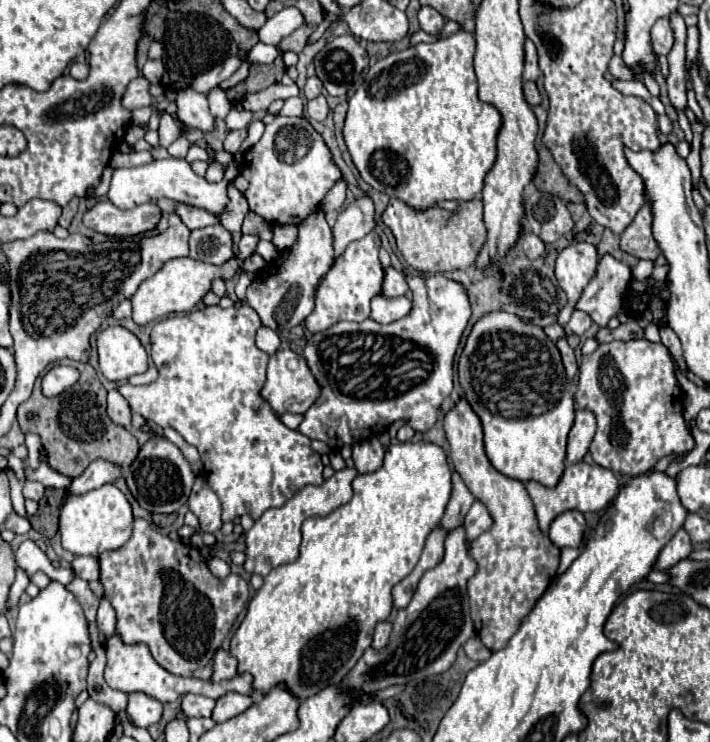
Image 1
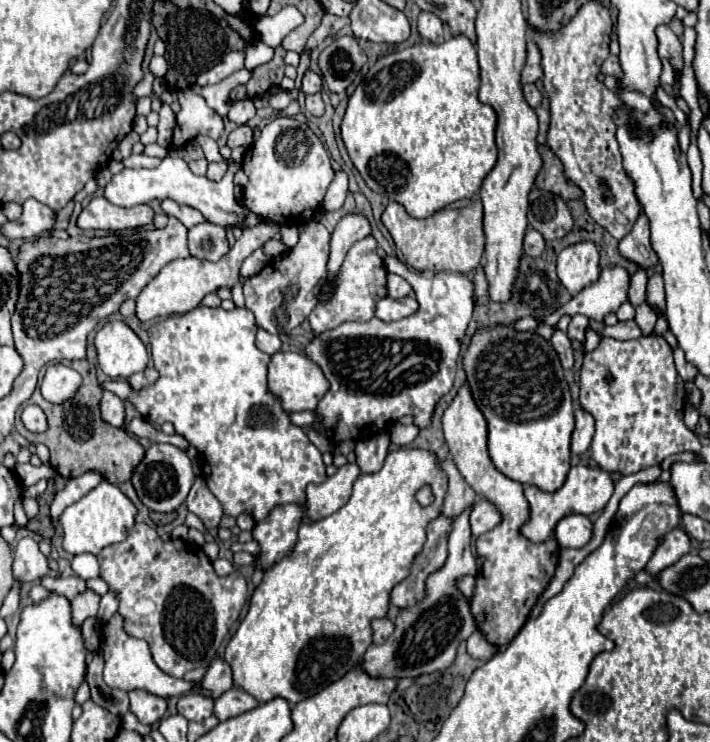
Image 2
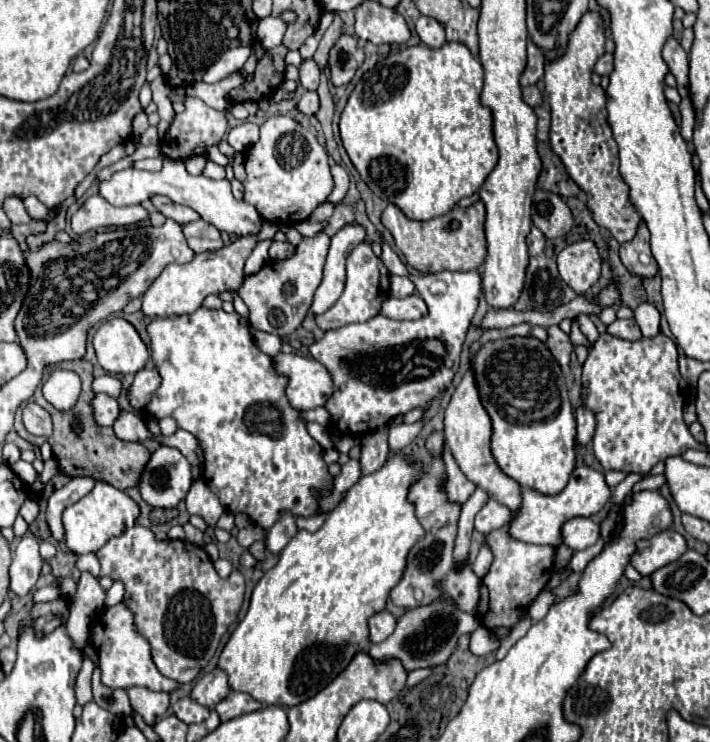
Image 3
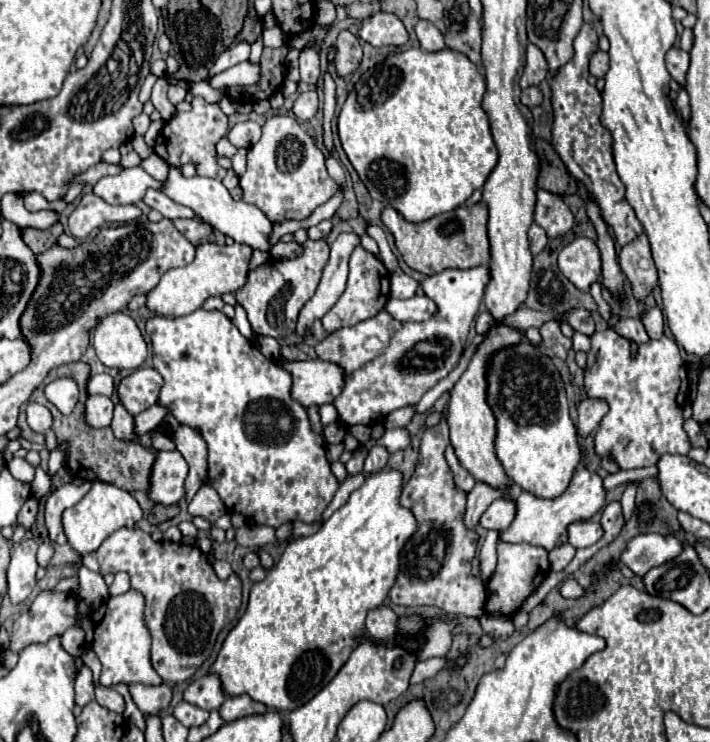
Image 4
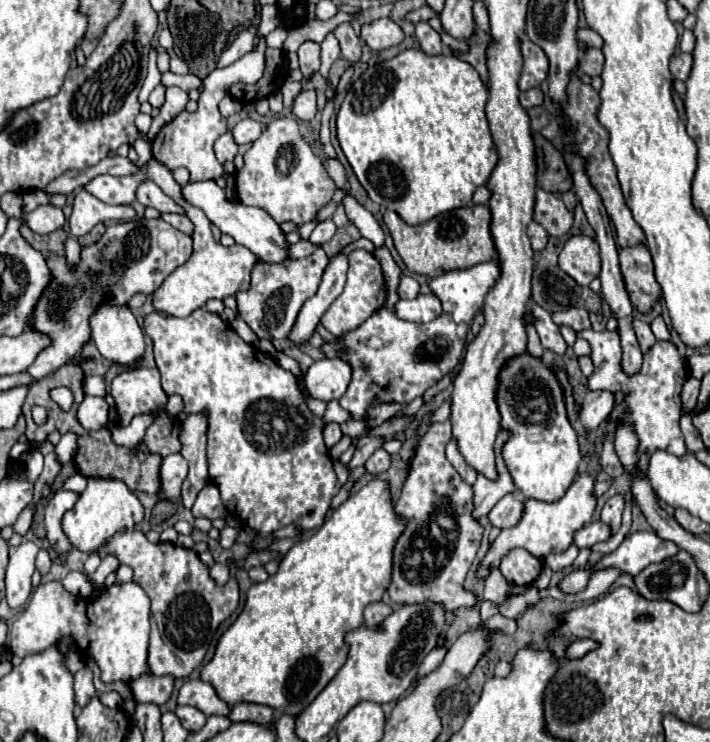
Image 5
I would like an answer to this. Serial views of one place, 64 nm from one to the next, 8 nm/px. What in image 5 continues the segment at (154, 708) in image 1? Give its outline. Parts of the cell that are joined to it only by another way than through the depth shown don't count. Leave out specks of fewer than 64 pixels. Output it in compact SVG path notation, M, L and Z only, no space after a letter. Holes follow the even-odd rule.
M140 676L140 680L134 680L130 684L130 690L134 694L134 700L138 704L156 704L162 706L170 700L174 688L172 676Z

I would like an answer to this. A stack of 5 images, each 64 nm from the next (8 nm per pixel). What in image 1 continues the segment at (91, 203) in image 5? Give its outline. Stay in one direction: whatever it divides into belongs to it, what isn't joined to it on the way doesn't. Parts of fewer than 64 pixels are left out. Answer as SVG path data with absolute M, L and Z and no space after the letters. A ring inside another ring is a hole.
M102 198L84 214L84 224L100 234L126 238L154 230L160 218L162 210L158 204L150 202L132 210L120 210L110 200Z

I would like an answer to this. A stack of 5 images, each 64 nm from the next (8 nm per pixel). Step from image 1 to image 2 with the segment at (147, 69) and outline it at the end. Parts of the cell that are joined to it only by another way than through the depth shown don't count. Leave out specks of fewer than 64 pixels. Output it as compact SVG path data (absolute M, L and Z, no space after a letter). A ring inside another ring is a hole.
M154 56L152 60L150 60L150 66L148 66L148 70L156 76L156 78L162 78L164 74L166 74L166 70L168 70L168 64L166 64L166 58L164 56Z

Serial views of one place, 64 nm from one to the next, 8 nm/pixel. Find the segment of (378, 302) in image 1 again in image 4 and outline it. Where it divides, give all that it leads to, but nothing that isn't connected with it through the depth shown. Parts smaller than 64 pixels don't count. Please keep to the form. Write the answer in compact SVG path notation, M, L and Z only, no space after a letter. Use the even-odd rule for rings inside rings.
M416 294L408 300L390 298L384 308L392 318L406 322L424 322L432 316L432 312L436 312L436 306L424 294Z

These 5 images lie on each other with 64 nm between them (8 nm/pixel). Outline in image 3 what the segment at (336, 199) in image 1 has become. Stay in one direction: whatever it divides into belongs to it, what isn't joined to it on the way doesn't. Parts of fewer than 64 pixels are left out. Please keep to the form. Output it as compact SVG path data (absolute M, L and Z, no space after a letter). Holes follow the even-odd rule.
M332 168L332 176L334 176L334 188L328 196L328 202L338 206L348 192L348 172L344 168Z

